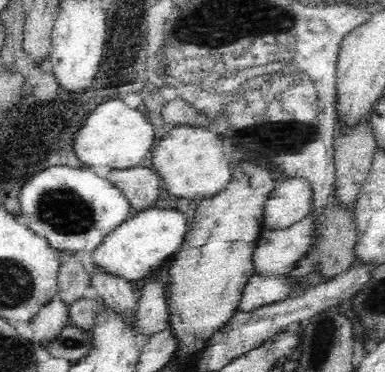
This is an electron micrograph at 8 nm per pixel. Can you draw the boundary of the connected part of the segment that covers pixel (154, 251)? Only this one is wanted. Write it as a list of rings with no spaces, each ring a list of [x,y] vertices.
[[[148,208],[134,212],[93,248],[84,266],[93,273],[107,273],[125,281],[147,277],[170,261],[180,249],[190,230],[188,219],[181,211],[175,209]]]

